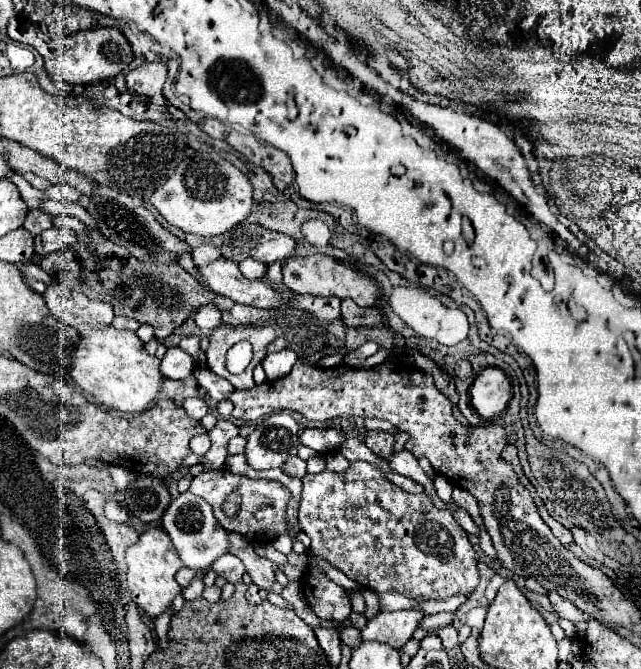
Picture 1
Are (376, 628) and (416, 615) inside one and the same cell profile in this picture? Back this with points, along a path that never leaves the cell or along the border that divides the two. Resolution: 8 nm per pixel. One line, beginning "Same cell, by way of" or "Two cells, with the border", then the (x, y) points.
Same cell, by way of (376, 626)

